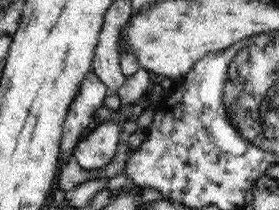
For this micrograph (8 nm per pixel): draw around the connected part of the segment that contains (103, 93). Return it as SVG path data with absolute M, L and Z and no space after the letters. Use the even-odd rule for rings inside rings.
M93 70L85 75L77 92L77 98L73 99L62 126L60 166L75 161L73 157L75 145L79 142L81 132L91 124L93 114L104 105L103 100L107 96L107 90L107 85Z

